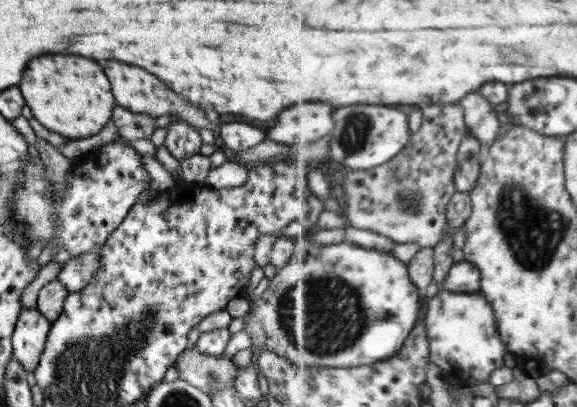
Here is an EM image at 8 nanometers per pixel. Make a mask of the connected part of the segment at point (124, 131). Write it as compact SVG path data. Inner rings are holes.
M115 106L111 111L111 120L117 133L125 142L147 139L156 128L154 119L144 113L133 113L120 106Z

